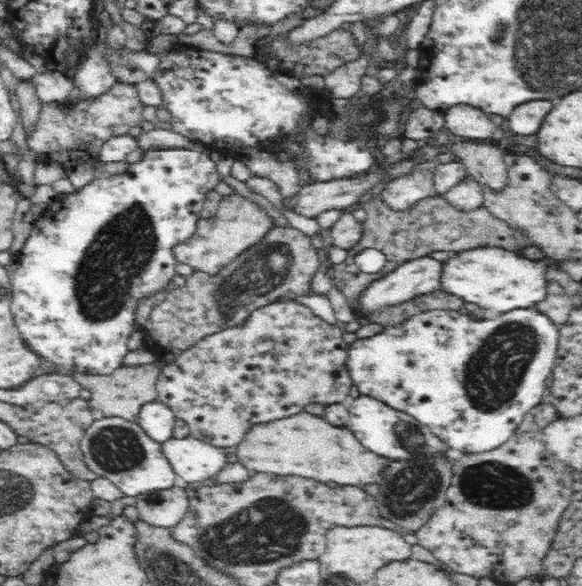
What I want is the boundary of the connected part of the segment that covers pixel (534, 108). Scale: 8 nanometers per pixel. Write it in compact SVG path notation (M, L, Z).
M531 100L520 104L509 116L512 132L524 136L538 134L546 116L552 112L552 108L554 108L552 102L542 102L542 100Z

